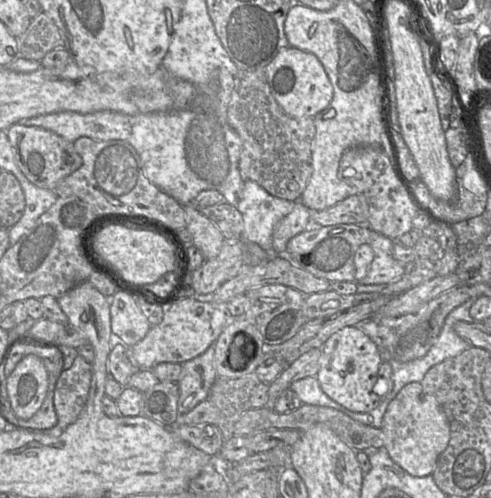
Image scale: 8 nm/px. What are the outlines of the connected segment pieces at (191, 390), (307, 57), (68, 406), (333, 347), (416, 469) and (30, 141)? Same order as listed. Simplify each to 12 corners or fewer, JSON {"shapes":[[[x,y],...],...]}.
{"shapes":[[[215,343],[184,362],[178,414],[206,400],[217,376]],[[288,46],[265,67],[271,92],[294,118],[333,98],[319,59]],[[77,355],[53,398],[60,435],[82,413],[91,363]],[[360,326],[321,347],[316,378],[353,412],[382,402],[374,392],[383,353]],[[405,385],[380,427],[390,458],[432,475],[450,440],[437,398]],[[11,125],[15,161],[34,185],[55,190],[81,167],[72,142]]]}

